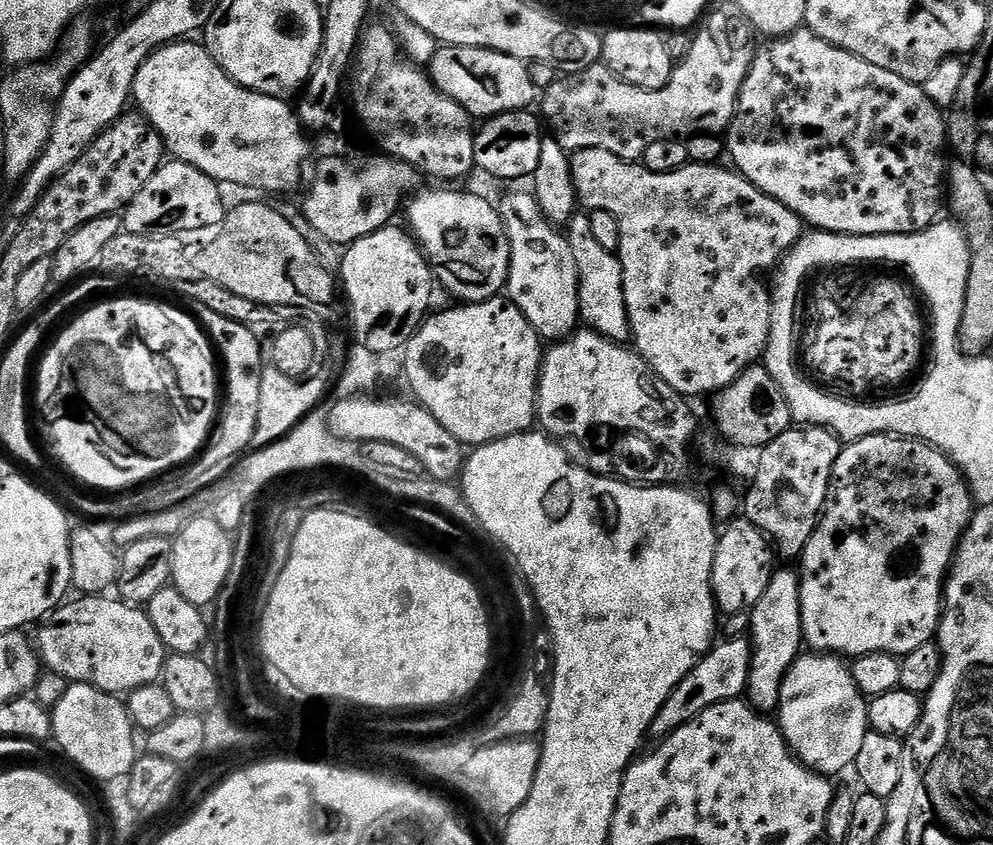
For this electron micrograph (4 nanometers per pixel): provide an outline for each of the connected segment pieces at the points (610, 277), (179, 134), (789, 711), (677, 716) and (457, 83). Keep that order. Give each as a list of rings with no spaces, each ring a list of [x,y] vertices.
[[[588,214],[584,215],[573,216],[571,223],[566,226],[570,250],[580,271],[580,319],[598,335],[605,336],[608,340],[624,342],[631,337],[632,327],[626,308],[624,271],[620,265],[620,257],[617,253],[606,250],[594,238],[592,217]]]
[[[177,42],[174,44],[165,44],[164,47],[156,49],[156,53],[149,58],[145,64],[140,67],[136,75],[136,81],[132,84],[132,94],[134,104],[137,109],[150,121],[153,128],[158,130],[158,134],[164,139],[167,151],[172,152],[177,161],[182,164],[189,164],[198,170],[202,170],[202,174],[206,174],[211,180],[219,182],[221,185],[237,184],[240,188],[261,188],[264,192],[288,192],[300,180],[300,171],[304,168],[304,163],[308,160],[312,148],[308,145],[309,133],[300,123],[300,117],[297,109],[292,108],[287,99],[278,96],[264,96],[261,92],[251,92],[250,89],[242,87],[235,80],[225,74],[220,68],[220,64],[212,57],[211,52],[203,43],[192,44],[196,42]]]
[[[804,654],[792,664],[782,684],[778,725],[792,755],[805,768],[819,772],[821,776],[835,778],[839,772],[847,768],[849,771],[855,765],[862,746],[869,739],[868,700],[856,685],[851,667],[841,657],[835,654]]]
[[[736,638],[731,642],[732,648],[723,642],[717,643],[703,660],[696,663],[694,670],[690,670],[690,674],[686,674],[686,678],[678,682],[670,698],[666,698],[666,706],[662,706],[662,710],[658,710],[658,718],[654,718],[651,730],[653,737],[669,736],[682,725],[699,718],[710,706],[739,700],[747,693],[752,665],[752,646],[744,638]]]
[[[441,47],[430,64],[430,75],[442,91],[458,102],[473,118],[491,118],[504,112],[522,112],[537,103],[538,88],[525,61],[489,48]]]

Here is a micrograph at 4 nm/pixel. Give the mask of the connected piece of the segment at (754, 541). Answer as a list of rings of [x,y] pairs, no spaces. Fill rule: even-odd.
[[[746,518],[733,519],[725,528],[728,529],[719,533],[714,550],[712,592],[721,613],[744,614],[754,607],[762,594],[766,594],[766,586],[770,586],[774,549],[764,532]]]

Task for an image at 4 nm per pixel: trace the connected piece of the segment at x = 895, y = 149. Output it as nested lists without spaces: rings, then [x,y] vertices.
[[[797,30],[791,36],[772,38],[767,43],[765,48],[763,45],[759,49],[752,69],[748,72],[744,89],[740,92],[736,116],[726,132],[726,152],[729,157],[732,155],[731,163],[735,171],[745,176],[753,186],[770,198],[782,202],[782,206],[789,208],[812,230],[851,236],[870,234],[913,236],[916,232],[924,232],[937,223],[941,215],[940,203],[943,200],[945,203],[946,200],[946,177],[950,172],[950,137],[945,113],[927,96],[925,89],[919,84],[910,83],[898,74],[890,74],[890,70],[882,70],[882,66],[874,66],[846,50],[835,48],[830,42],[818,38],[807,30]]]

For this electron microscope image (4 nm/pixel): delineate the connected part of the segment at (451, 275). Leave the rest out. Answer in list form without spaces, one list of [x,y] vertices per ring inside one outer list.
[[[423,192],[407,205],[407,227],[423,248],[439,287],[468,304],[501,295],[512,270],[512,243],[499,207],[472,192]]]

